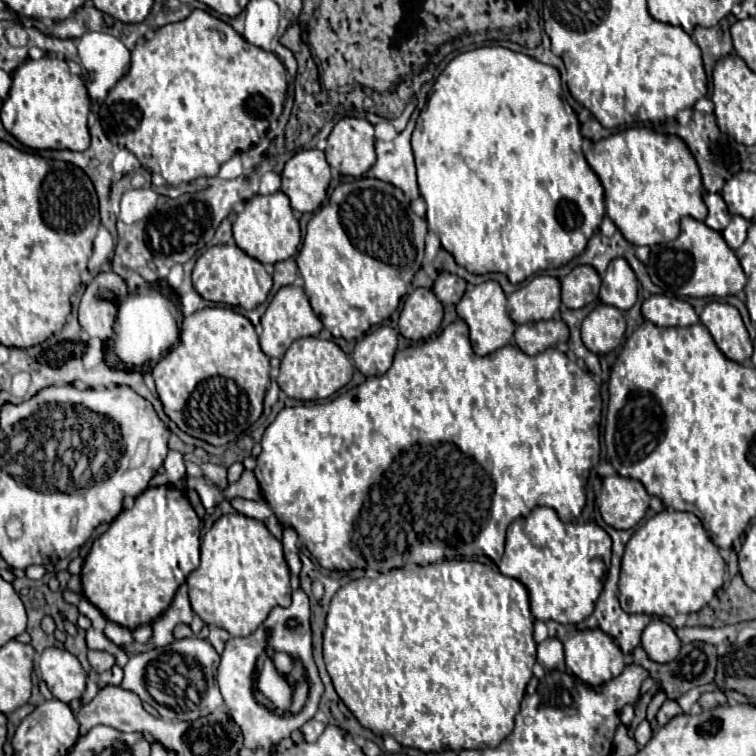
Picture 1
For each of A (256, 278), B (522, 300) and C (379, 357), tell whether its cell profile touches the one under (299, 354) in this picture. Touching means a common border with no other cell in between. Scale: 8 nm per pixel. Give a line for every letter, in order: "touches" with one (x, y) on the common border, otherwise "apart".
A: apart
B: apart
C: touches (352, 361)

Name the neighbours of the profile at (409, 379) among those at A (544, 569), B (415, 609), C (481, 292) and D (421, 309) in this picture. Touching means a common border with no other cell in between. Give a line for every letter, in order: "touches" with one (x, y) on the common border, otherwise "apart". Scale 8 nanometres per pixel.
A: touches (527, 515)
B: touches (405, 562)
C: touches (472, 346)
D: touches (429, 337)

